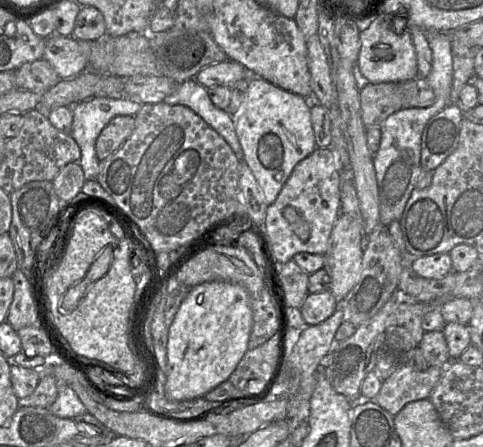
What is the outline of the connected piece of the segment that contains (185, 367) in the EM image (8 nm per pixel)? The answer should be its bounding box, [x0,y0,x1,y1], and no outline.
[164,281,253,401]

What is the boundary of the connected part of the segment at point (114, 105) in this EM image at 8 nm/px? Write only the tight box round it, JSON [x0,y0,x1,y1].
[70,97,141,181]

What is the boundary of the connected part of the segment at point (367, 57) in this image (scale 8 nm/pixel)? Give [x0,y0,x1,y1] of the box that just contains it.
[356,14,418,83]

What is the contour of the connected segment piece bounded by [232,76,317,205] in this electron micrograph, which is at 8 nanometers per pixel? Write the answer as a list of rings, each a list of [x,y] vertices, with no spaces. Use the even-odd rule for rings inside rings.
[[[251,76],[246,97],[234,117],[236,135],[265,201],[272,204],[294,167],[316,148],[311,122],[311,101],[262,79]]]

